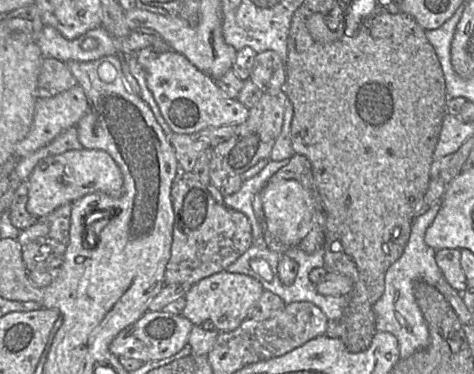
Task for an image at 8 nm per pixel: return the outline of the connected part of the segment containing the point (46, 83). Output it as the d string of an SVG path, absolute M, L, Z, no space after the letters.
M44 58L37 83L37 98L49 98L76 86L78 81L68 65L55 58Z

